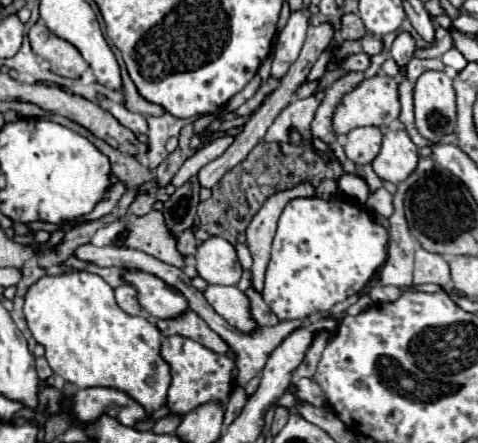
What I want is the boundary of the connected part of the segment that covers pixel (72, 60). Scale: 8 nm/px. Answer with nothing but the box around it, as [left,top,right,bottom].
[29,20,89,78]

